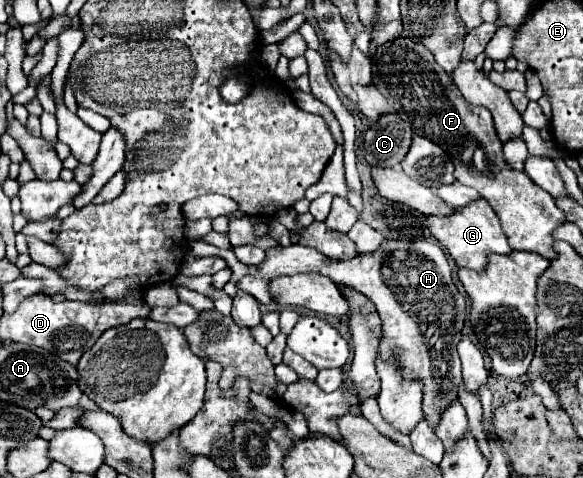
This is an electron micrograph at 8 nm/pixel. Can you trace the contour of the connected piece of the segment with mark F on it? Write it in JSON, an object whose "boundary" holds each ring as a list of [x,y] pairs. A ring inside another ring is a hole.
{"boundary":[[[398,37],[392,41],[392,53],[376,53],[372,59],[372,83],[384,93],[400,117],[410,121],[416,135],[430,137],[454,161],[456,181],[474,187],[500,217],[508,245],[518,251],[534,251],[554,259],[552,231],[562,225],[564,213],[556,207],[550,193],[534,185],[522,171],[514,171],[502,157],[502,143],[496,135],[492,115],[484,107],[470,105],[448,73],[436,65],[432,53],[412,39]]]}

